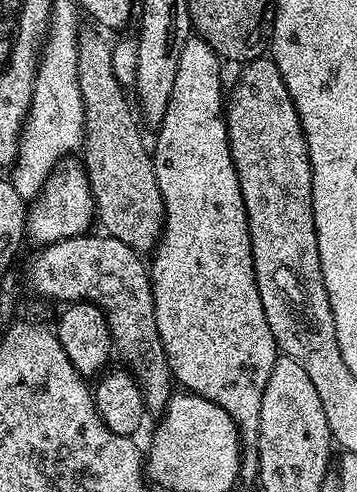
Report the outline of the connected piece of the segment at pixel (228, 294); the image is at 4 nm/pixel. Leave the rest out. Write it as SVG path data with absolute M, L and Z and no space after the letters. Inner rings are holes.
M198 37L187 40L185 49L181 49L181 62L177 65L177 81L173 81L173 97L169 97L169 109L165 109L165 117L158 124L159 136L153 143L153 158L155 160L155 176L157 185L161 189L163 198L163 234L153 248L155 260L149 263L152 297L155 298L157 333L160 334L161 345L168 357L169 369L174 382L184 392L200 395L213 401L233 420L239 428L239 438L244 444L258 444L259 418L261 417L261 403L265 397L265 387L269 385L269 377L277 358L277 348L273 332L269 327L262 309L261 297L258 296L257 281L254 273L254 259L251 256L250 231L247 228L246 207L242 201L238 176L231 162L230 141L227 139L227 121L225 118L225 89L219 80L219 66L221 60L215 50Z

